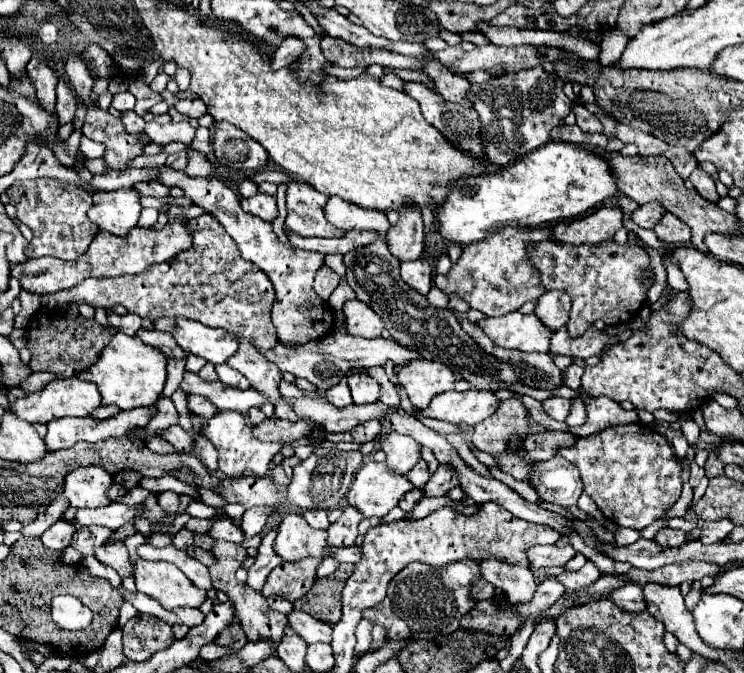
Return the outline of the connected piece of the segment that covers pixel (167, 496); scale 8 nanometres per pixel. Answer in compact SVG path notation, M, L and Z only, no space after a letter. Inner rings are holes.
M165 491L159 495L159 503L161 503L161 507L165 507L165 511L175 513L177 505L179 505L179 495L173 491Z

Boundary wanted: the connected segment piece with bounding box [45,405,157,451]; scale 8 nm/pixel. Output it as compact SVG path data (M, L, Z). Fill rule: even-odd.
M137 407L133 411L121 411L109 419L95 417L69 417L69 419L53 419L47 423L45 447L49 451L69 449L79 441L99 443L101 439L121 439L133 427L145 427L157 415L157 407Z

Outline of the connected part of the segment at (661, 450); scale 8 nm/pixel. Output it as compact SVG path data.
M639 423L607 427L595 435L579 437L577 445L561 449L561 455L579 467L583 491L619 527L643 531L653 521L665 517L681 495L679 459L669 441L651 427Z

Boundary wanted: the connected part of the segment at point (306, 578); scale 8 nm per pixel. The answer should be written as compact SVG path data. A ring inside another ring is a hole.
M301 559L301 561L283 561L265 581L263 585L263 595L281 595L287 601L297 601L301 595L305 595L315 579L317 579L317 567L323 559Z

